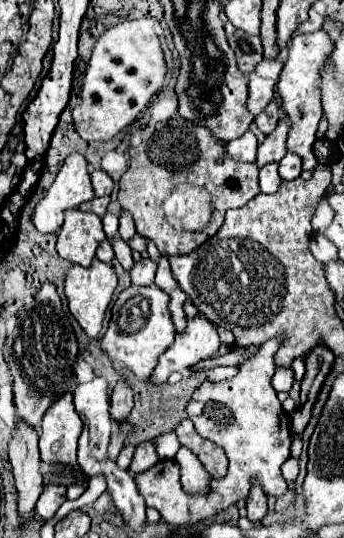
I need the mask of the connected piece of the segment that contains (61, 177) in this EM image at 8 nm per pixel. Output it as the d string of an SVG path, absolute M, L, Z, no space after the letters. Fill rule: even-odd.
M71 153L47 195L37 203L33 213L33 225L41 233L57 233L63 225L63 211L79 207L95 197L89 179L89 165L81 153Z

